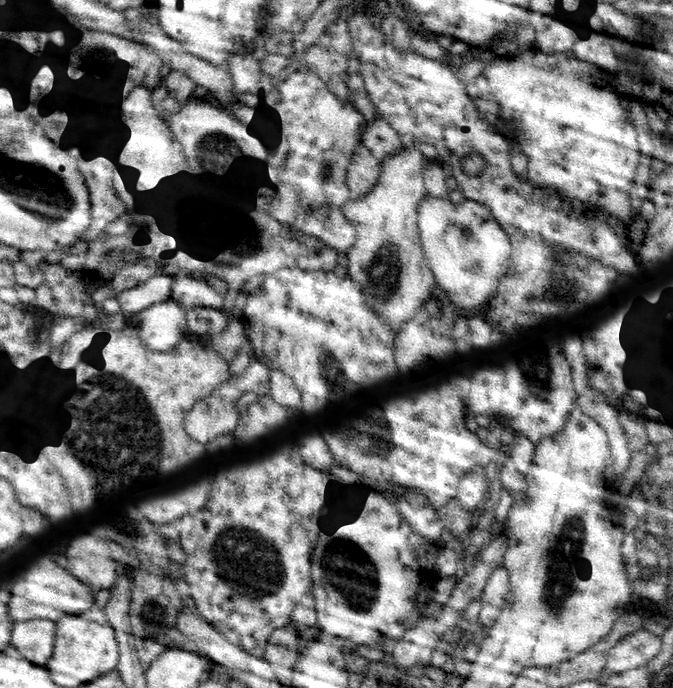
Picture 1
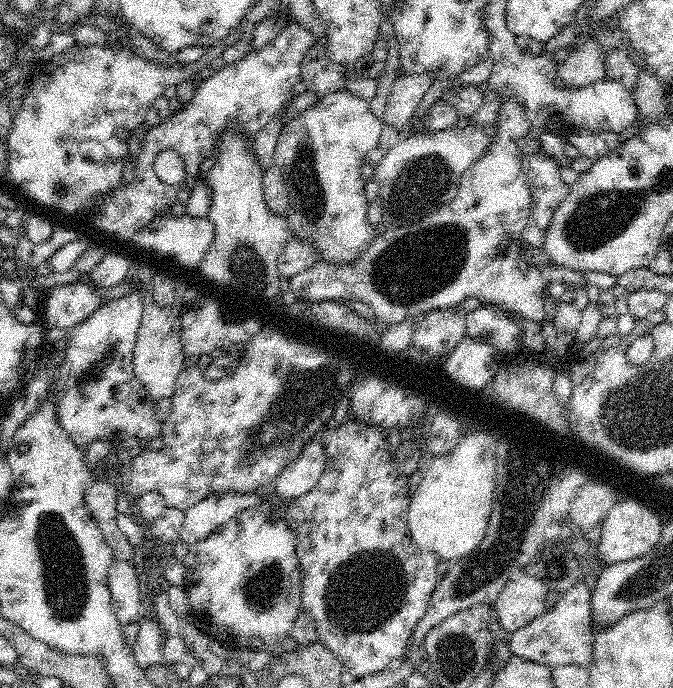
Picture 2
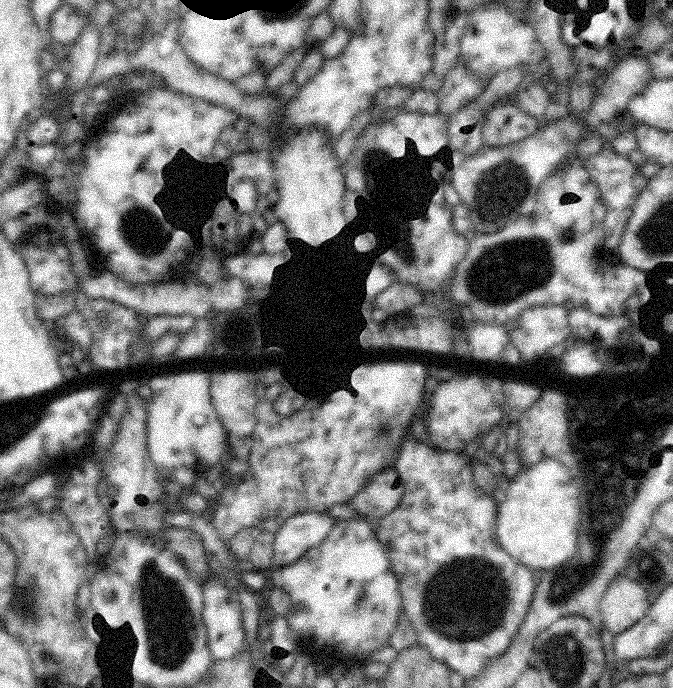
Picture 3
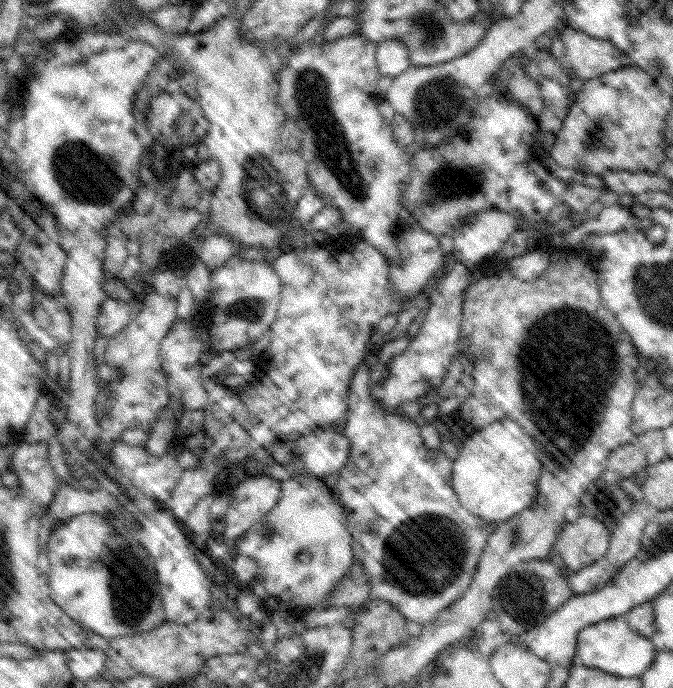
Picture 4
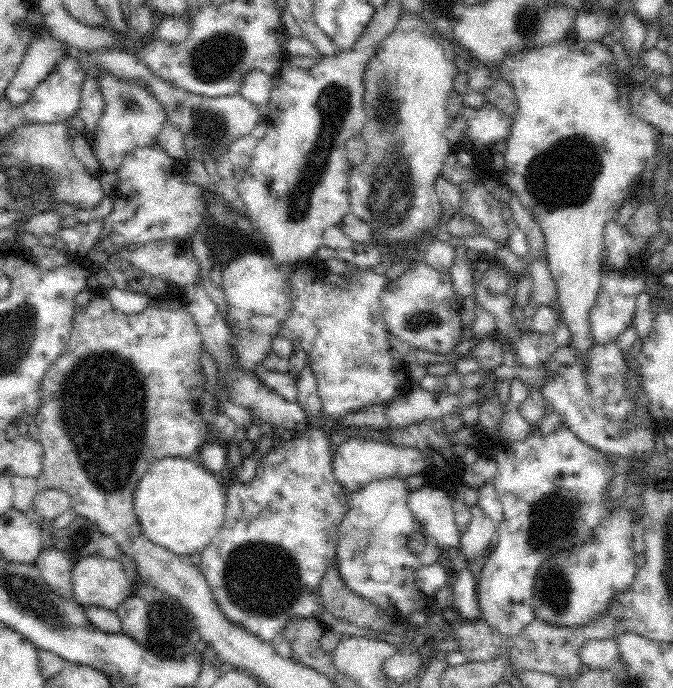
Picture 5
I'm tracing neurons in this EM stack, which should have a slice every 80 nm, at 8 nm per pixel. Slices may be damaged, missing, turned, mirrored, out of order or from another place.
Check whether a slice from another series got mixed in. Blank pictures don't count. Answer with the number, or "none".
none

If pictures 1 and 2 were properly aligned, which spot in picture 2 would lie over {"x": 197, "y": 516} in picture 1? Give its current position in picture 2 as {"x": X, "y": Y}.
{"x": 418, "y": 552}

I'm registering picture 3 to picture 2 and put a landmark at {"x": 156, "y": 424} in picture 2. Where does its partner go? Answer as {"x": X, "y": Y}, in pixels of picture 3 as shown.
{"x": 240, "y": 457}

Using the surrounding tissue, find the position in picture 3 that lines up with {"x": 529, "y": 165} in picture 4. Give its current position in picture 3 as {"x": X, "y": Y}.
{"x": 592, "y": 254}

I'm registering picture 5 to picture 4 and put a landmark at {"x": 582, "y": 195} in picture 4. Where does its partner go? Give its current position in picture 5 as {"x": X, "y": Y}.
{"x": 72, "y": 238}

